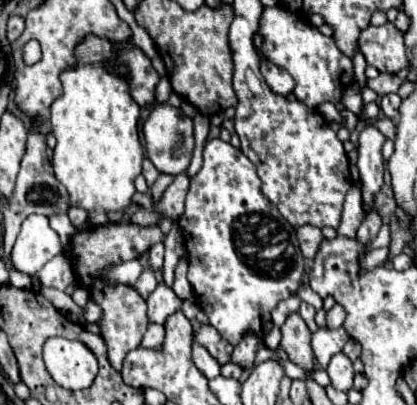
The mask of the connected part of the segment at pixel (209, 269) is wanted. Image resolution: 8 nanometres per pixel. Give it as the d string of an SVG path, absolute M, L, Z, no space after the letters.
M220 138L208 140L204 146L204 164L192 178L186 196L186 210L178 218L188 250L188 282L194 288L200 308L208 314L208 322L220 332L232 346L242 340L244 334L256 334L258 340L272 328L270 312L276 304L296 292L304 276L304 256L298 248L294 226L270 204L260 192L260 178L254 164L234 146Z

